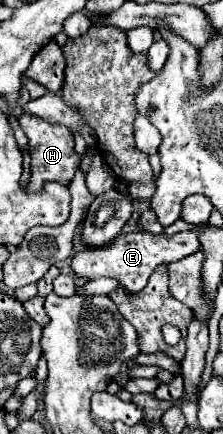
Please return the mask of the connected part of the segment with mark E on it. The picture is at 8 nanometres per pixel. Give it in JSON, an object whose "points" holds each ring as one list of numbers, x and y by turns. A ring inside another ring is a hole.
{"points":[[137,231,137,233,121,233,109,245,103,245,97,249,83,249,77,255,73,255,71,261,73,261,75,273,79,277,87,277,87,279,113,277,127,291,139,293,147,285,151,273,157,267,179,261,185,255,197,253,199,249,201,249,201,241,199,241,197,231,183,231,183,233,175,233,175,235,153,235,153,233]]}

